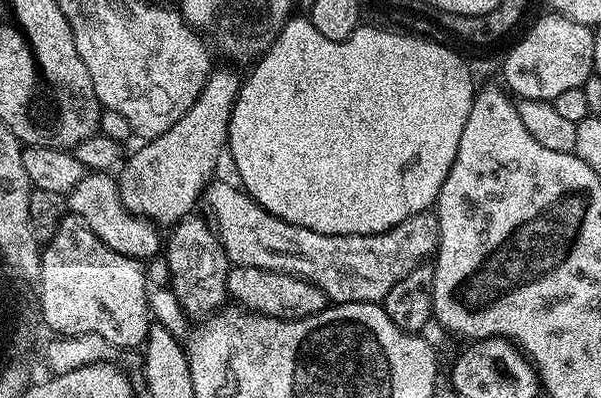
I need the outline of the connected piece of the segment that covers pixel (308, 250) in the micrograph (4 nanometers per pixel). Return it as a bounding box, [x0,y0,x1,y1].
[201,182,439,304]

